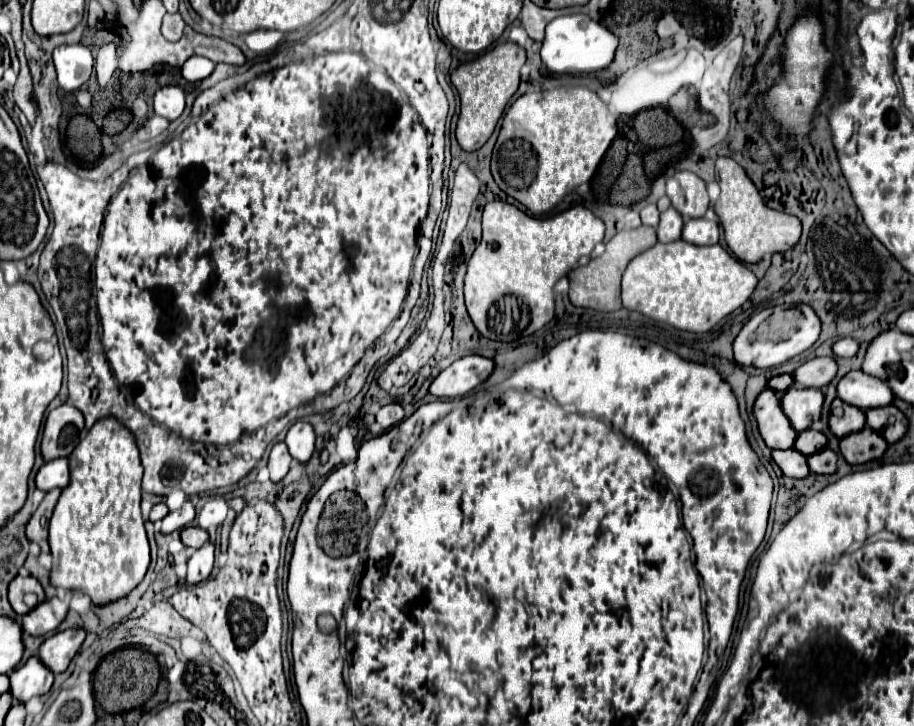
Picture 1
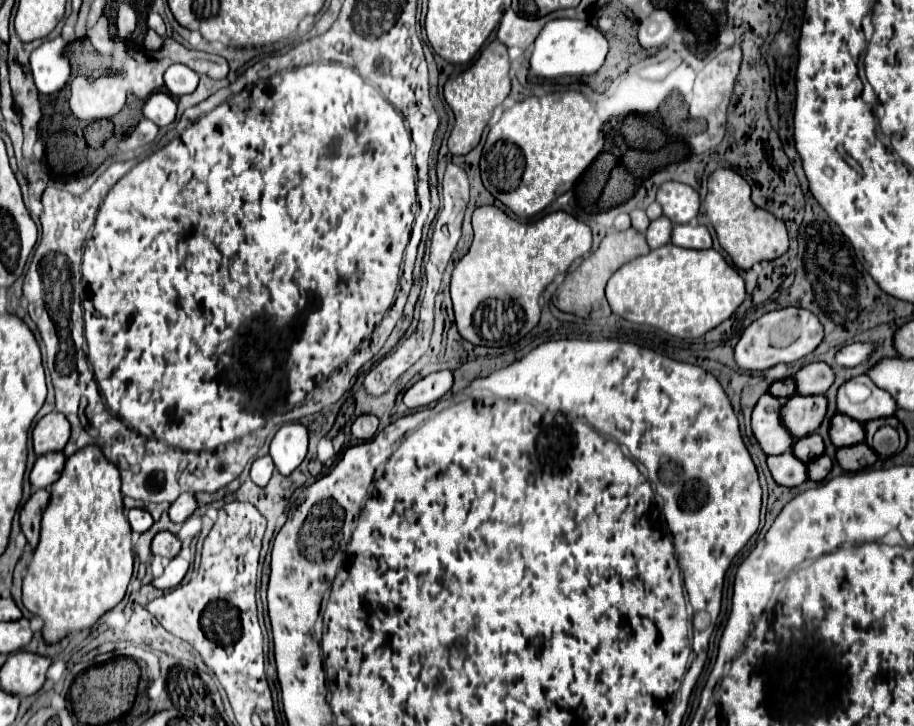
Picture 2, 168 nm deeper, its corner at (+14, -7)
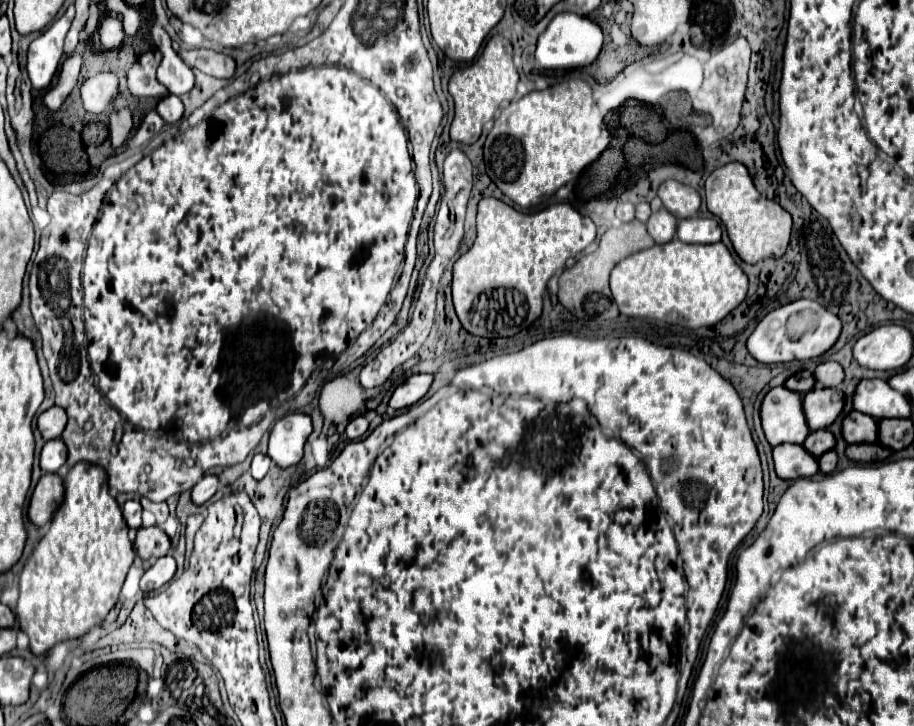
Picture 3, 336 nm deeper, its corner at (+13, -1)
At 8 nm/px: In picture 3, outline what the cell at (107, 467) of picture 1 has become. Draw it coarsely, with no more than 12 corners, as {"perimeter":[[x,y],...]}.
{"perimeter":[[105,470],[65,500],[19,576],[35,656],[117,604],[135,560]]}

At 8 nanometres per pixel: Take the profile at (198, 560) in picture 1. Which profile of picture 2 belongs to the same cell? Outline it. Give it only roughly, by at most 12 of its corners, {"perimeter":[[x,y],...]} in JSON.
{"perimeter":[[172,558],[154,586],[162,590],[176,588],[186,576],[190,562]]}

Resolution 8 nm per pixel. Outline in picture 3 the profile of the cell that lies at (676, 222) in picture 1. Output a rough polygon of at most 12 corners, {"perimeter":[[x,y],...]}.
{"perimeter":[[669,210],[651,214],[647,222],[655,244],[675,238],[677,218]]}

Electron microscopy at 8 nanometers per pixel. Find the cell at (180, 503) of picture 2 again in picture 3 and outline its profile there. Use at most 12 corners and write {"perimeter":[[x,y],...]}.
{"perimeter":[[203,476],[193,486],[193,502],[205,504],[219,488],[219,478]]}

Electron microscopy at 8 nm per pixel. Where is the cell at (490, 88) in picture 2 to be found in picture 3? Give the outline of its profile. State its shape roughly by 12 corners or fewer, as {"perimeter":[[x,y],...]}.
{"perimeter":[[495,34],[449,80],[451,140],[473,144],[517,94],[513,46]]}

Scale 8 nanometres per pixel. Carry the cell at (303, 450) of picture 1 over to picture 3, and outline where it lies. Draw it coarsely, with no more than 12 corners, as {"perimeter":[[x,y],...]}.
{"perimeter":[[287,414],[269,436],[279,468],[299,464],[311,434],[307,414]]}

